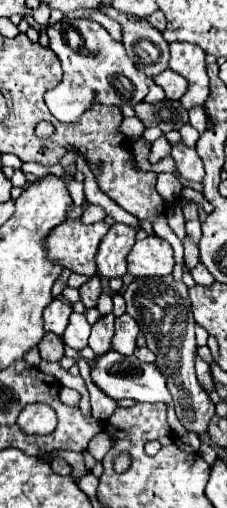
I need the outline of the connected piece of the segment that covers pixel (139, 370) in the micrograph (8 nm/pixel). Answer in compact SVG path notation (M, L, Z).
M108 351L106 355L98 357L96 367L92 367L92 379L114 401L134 399L138 403L164 403L168 407L168 425L170 425L170 429L176 433L176 437L186 433L186 429L182 427L182 423L174 415L174 399L172 399L172 395L168 391L166 377L160 373L160 369L154 363L138 361L134 355L124 357L124 355L118 355L116 351Z

